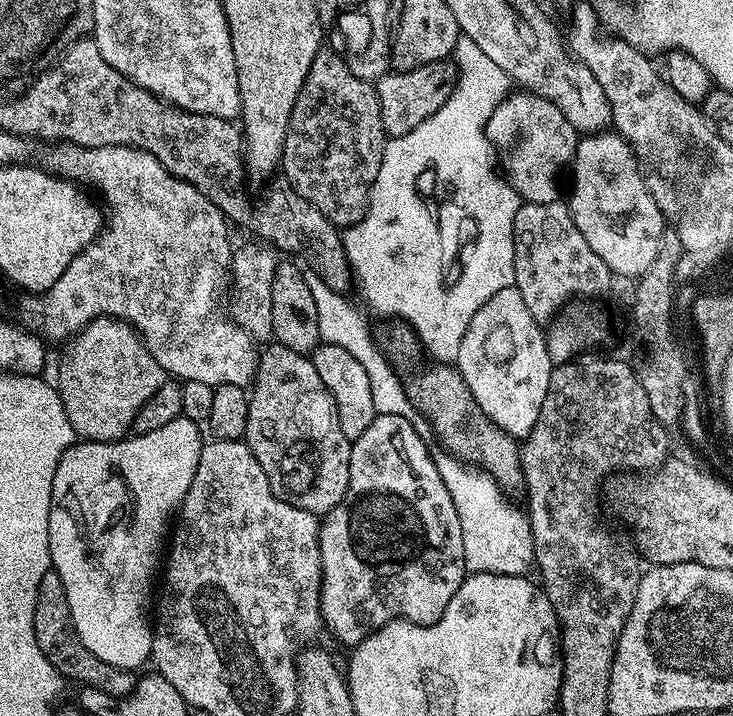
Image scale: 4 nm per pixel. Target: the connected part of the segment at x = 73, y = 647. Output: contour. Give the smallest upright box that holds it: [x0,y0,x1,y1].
[34,570,138,698]

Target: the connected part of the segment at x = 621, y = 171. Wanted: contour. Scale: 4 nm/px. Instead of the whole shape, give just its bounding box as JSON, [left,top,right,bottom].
[566,130,666,277]

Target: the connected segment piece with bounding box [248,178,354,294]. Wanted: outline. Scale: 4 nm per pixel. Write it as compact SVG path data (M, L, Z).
M276 178L267 185L264 197L256 204L256 209L248 216L248 228L253 232L253 237L259 238L261 241L267 242L271 247L279 250L284 254L292 254L288 252L301 252L304 255L303 263L315 275L322 278L322 282L326 282L329 286L341 293L347 293L348 283L353 283L352 267L348 265L348 259L344 253L344 237L341 229L330 222L330 218L326 214L322 214L322 210L318 210L318 206L314 206L310 202L306 202L306 198L302 198L302 194L298 194L292 188L292 184L283 178Z

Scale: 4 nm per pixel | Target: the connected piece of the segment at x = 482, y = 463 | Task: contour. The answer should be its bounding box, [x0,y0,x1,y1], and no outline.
[407,362,524,490]

